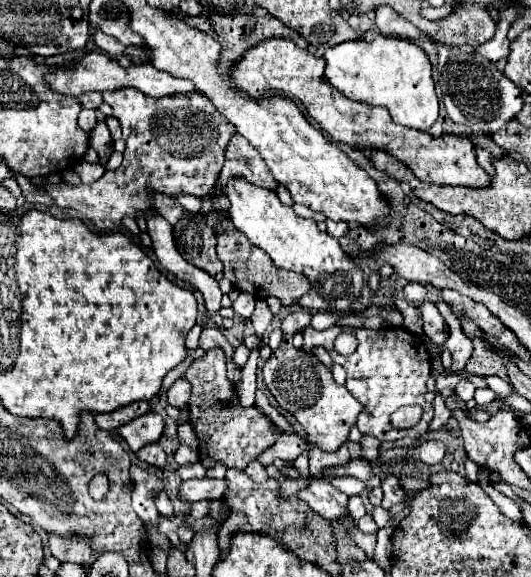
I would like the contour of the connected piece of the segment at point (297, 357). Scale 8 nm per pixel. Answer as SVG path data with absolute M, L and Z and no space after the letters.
M283 335L283 341L277 351L267 359L263 367L263 381L267 389L277 399L279 407L291 413L307 433L308 448L294 461L299 471L299 479L280 484L280 501L286 496L295 495L309 485L309 449L310 445L319 445L323 451L337 451L343 443L349 441L349 431L357 423L359 413L363 411L361 403L353 399L353 395L345 389L345 385L337 385L331 371L313 355L303 349L293 347L293 335Z

